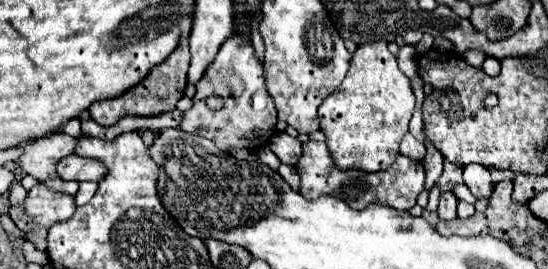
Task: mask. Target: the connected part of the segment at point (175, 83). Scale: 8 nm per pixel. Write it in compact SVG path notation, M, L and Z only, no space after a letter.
M181 38L179 48L175 48L161 64L157 64L137 86L123 92L123 96L93 102L89 108L91 118L95 122L99 122L101 126L113 126L119 120L119 116L157 116L157 114L173 110L175 104L179 102L179 98L183 98L183 94L185 94L189 62L191 62L189 42L187 42L187 38Z

